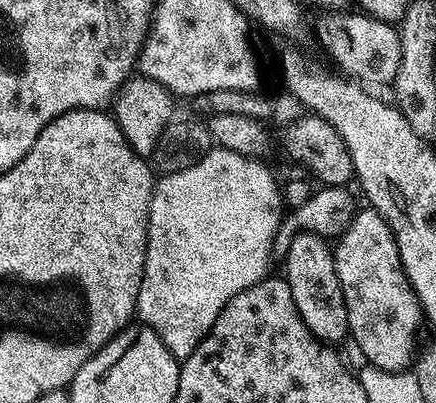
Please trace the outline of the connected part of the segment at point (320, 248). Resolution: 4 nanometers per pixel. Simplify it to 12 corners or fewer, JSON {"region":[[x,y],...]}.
{"region":[[292,237],[284,278],[304,326],[334,346],[350,327],[331,245]]}

